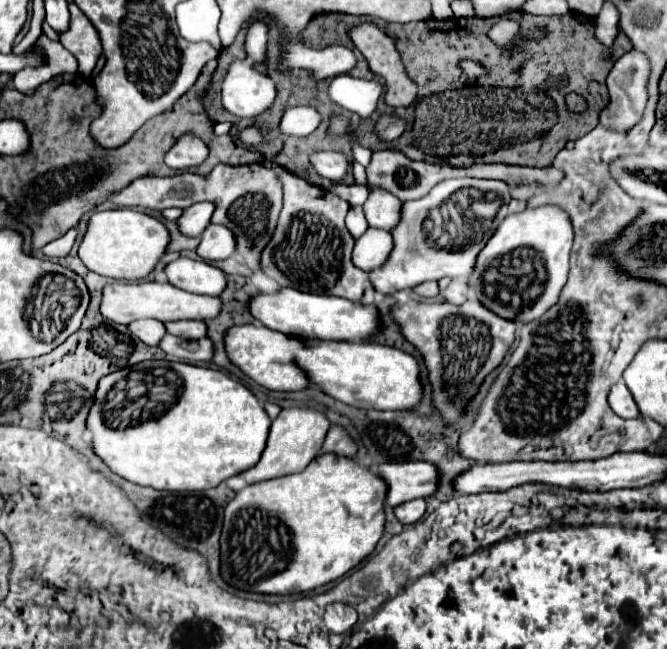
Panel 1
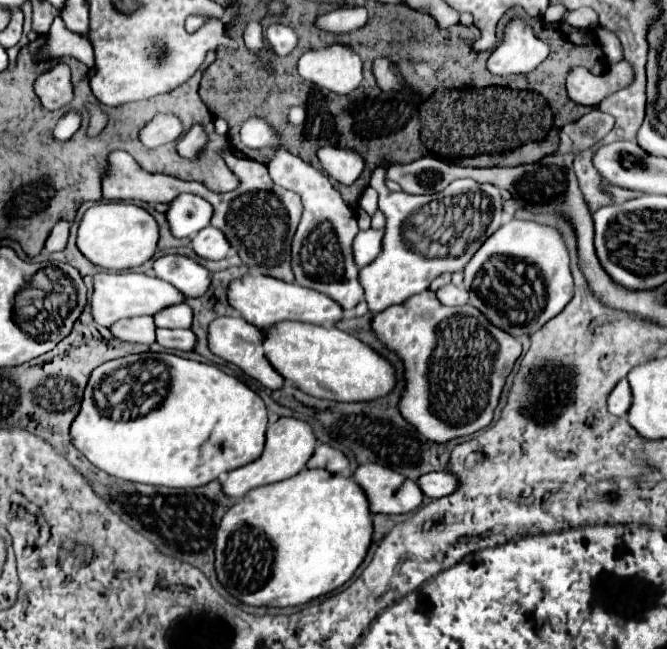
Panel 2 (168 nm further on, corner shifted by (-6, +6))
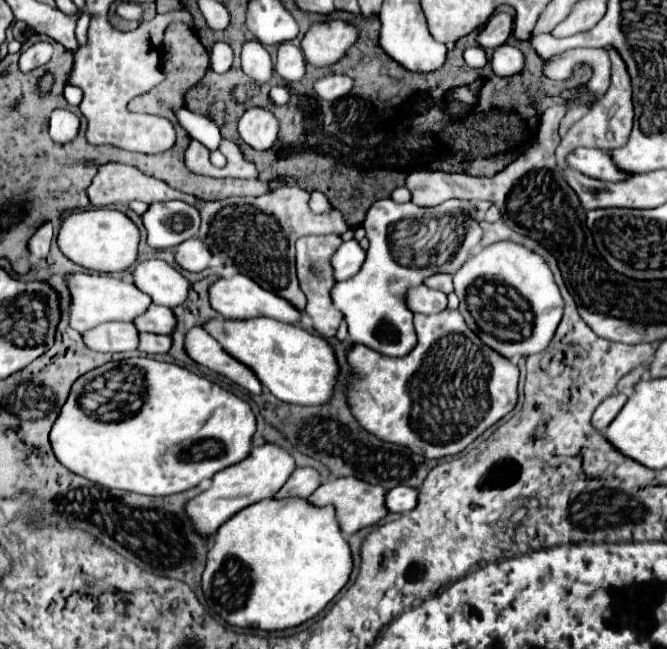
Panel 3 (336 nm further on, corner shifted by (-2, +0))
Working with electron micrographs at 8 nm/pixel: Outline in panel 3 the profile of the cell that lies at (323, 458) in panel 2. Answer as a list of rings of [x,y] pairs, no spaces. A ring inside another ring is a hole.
[[[299,468],[289,476],[289,482],[273,496],[281,498],[307,498],[319,486],[319,472],[313,468]]]

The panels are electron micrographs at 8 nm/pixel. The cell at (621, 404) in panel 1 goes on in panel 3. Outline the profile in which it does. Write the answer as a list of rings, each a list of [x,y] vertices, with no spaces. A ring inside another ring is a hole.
[[[613,394],[613,396],[605,398],[597,406],[597,410],[593,412],[593,418],[591,418],[593,428],[605,430],[613,422],[613,418],[619,414],[619,410],[625,406],[625,402],[627,402],[627,396],[625,394]]]

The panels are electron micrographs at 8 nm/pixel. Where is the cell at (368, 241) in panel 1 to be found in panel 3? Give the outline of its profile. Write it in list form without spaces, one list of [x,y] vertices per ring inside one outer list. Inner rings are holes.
[[[357,240],[343,242],[337,248],[337,252],[333,254],[333,258],[331,258],[335,282],[341,282],[341,280],[347,280],[347,278],[355,276],[357,270],[361,268],[363,260],[365,260],[365,252],[361,250],[361,246],[359,246]]]

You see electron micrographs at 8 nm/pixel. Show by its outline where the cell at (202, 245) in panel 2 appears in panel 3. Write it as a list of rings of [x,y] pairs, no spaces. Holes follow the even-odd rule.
[[[189,238],[185,242],[181,242],[177,246],[177,252],[175,252],[175,262],[187,270],[187,272],[201,272],[209,266],[209,260],[211,260],[211,254],[209,254],[209,248],[197,240],[197,238]]]

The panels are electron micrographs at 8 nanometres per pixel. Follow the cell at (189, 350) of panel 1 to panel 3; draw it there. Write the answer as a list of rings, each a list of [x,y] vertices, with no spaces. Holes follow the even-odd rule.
[[[149,332],[139,334],[139,348],[137,350],[141,350],[141,352],[165,354],[169,348],[171,348],[169,336],[159,336],[159,334],[149,334]]]

